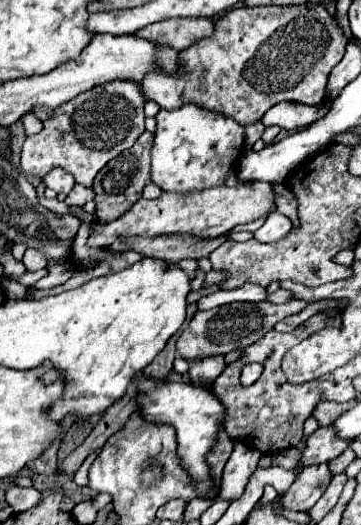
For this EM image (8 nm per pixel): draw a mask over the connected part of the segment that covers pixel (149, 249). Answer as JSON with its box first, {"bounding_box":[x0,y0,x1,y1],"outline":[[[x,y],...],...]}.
{"bounding_box":[134,237,226,261],"outline":[[[152,237],[152,239],[134,239],[134,251],[144,253],[146,257],[156,257],[156,259],[166,259],[166,261],[180,261],[180,259],[200,259],[208,257],[218,245],[222,245],[226,237],[216,237],[208,241],[198,241],[196,237]]]}

